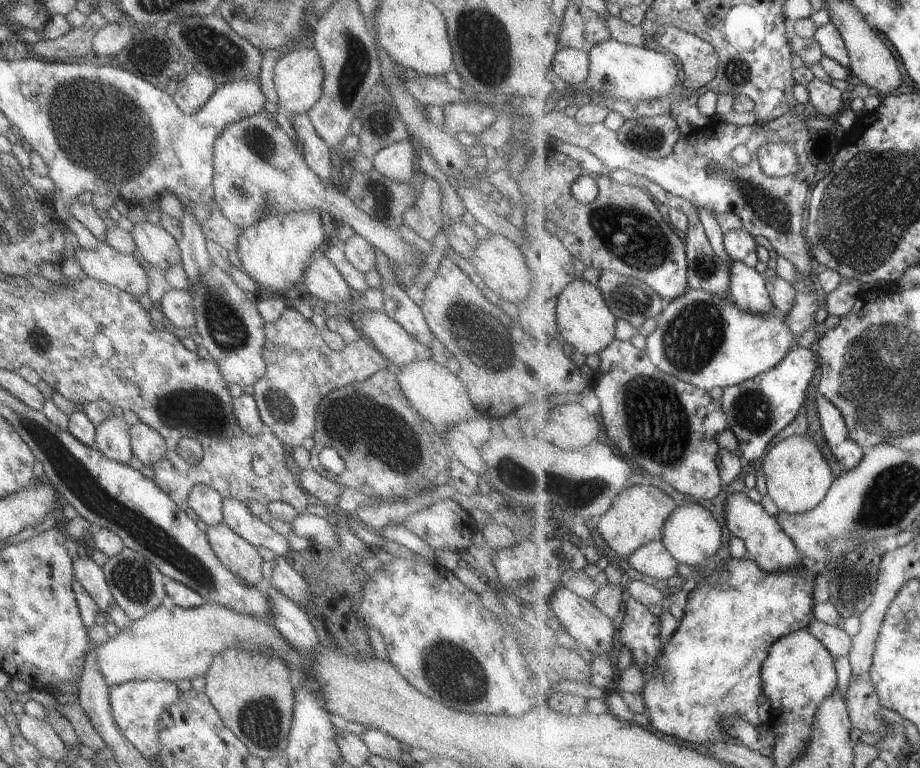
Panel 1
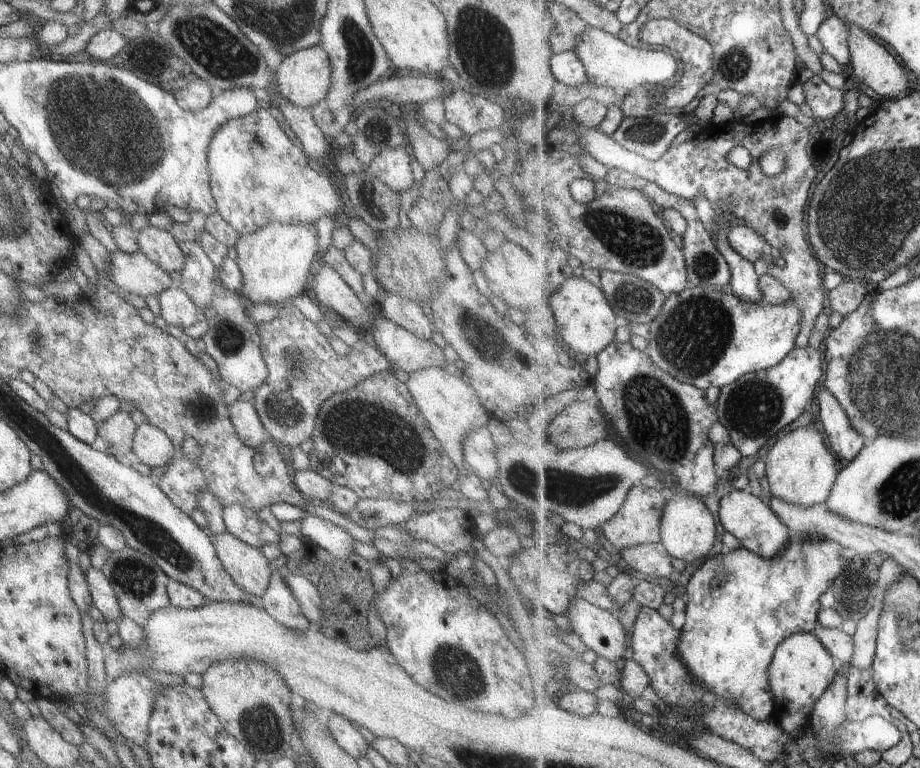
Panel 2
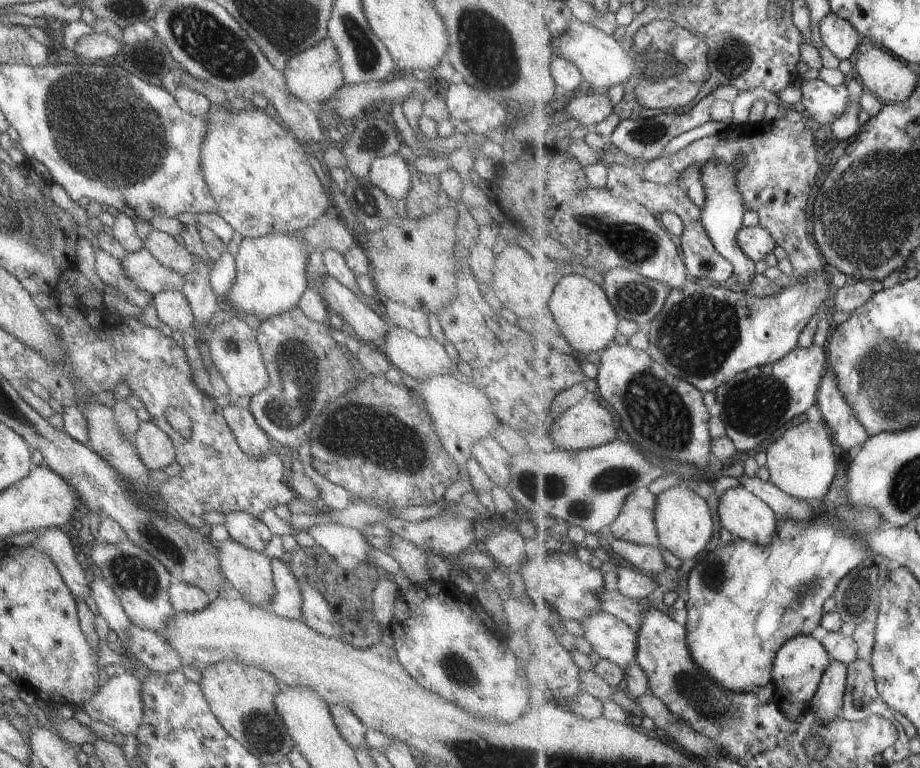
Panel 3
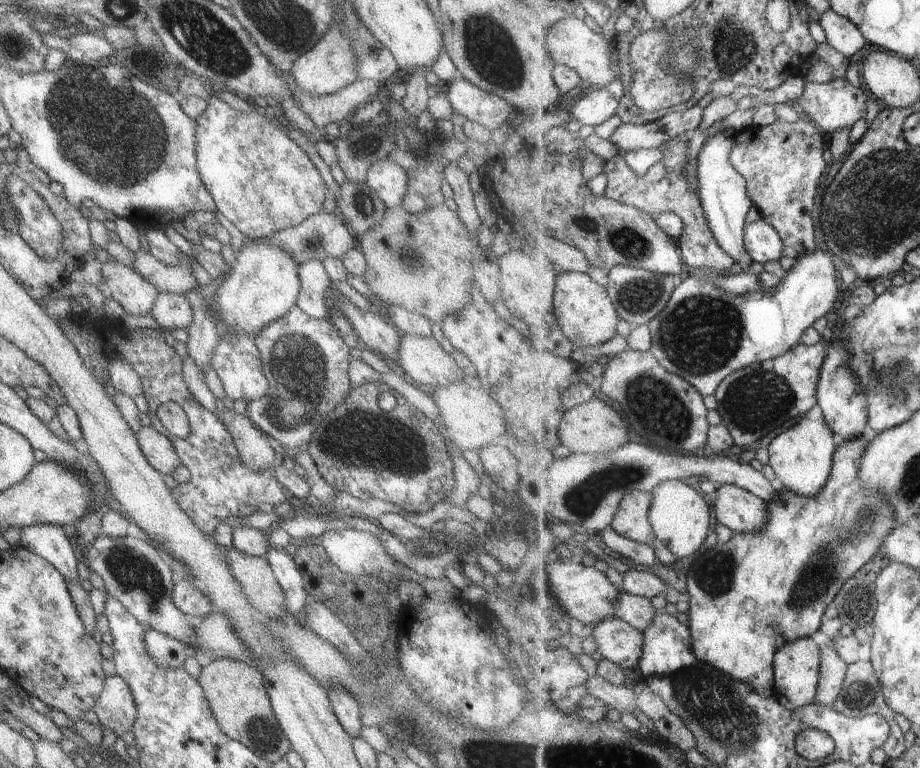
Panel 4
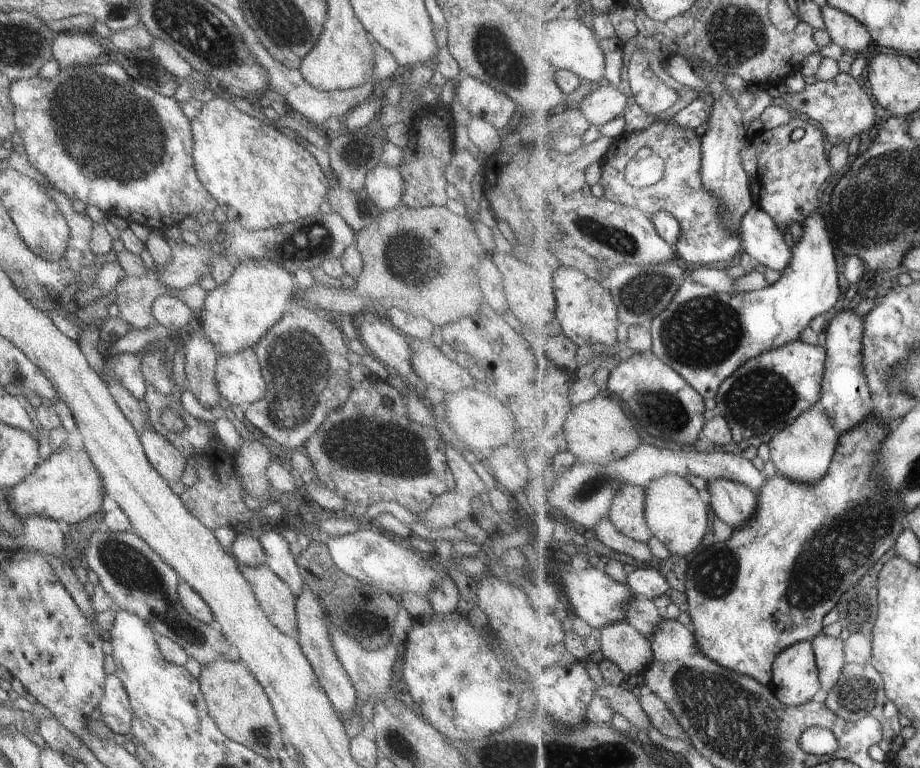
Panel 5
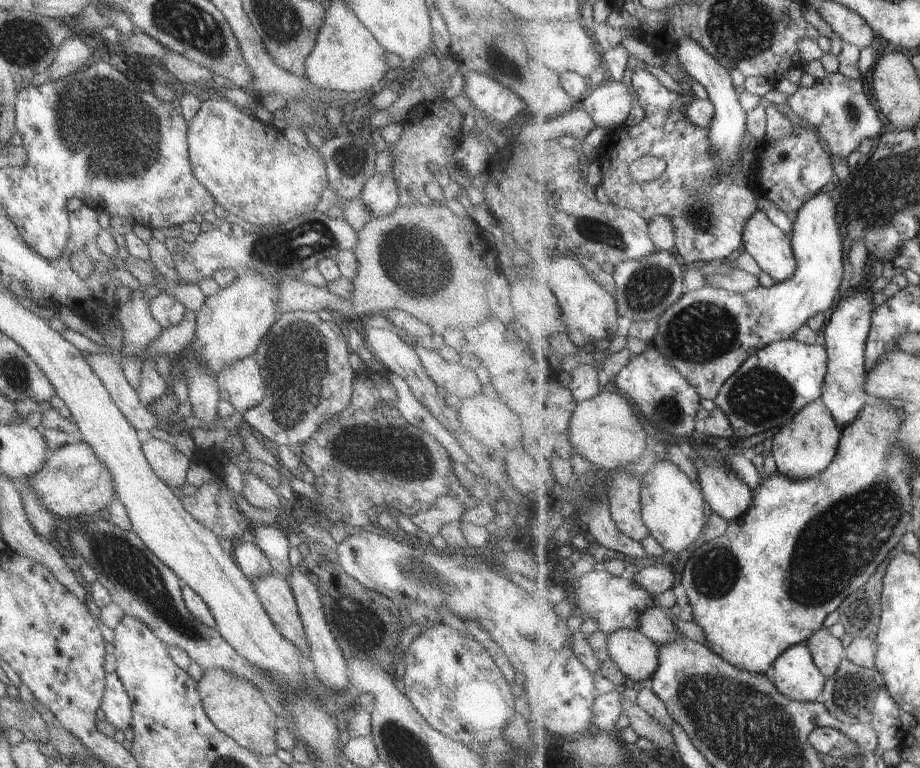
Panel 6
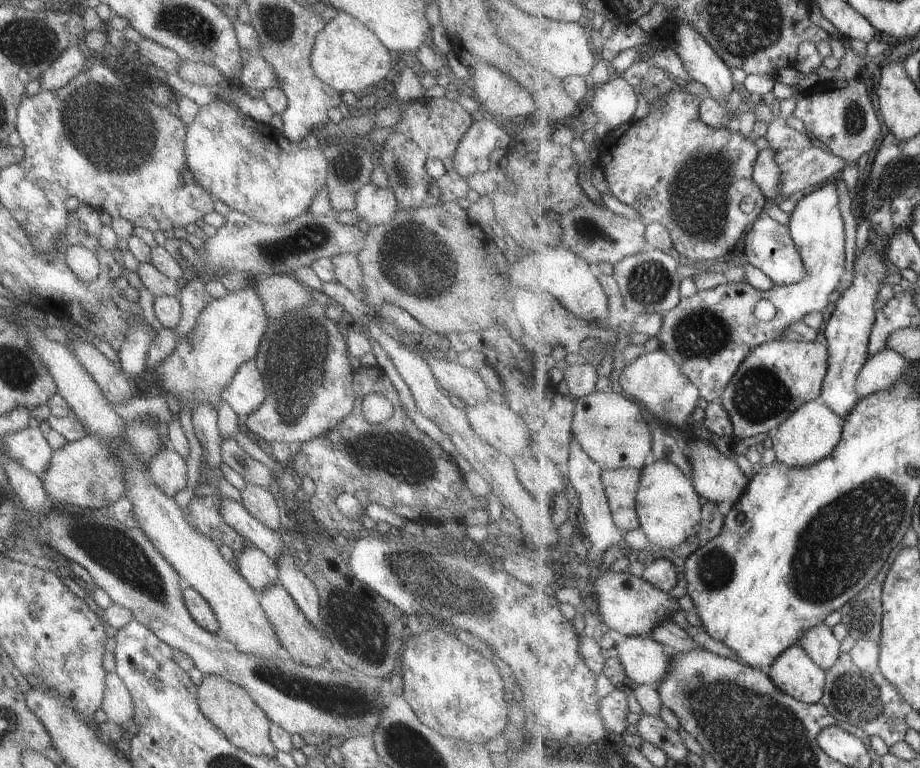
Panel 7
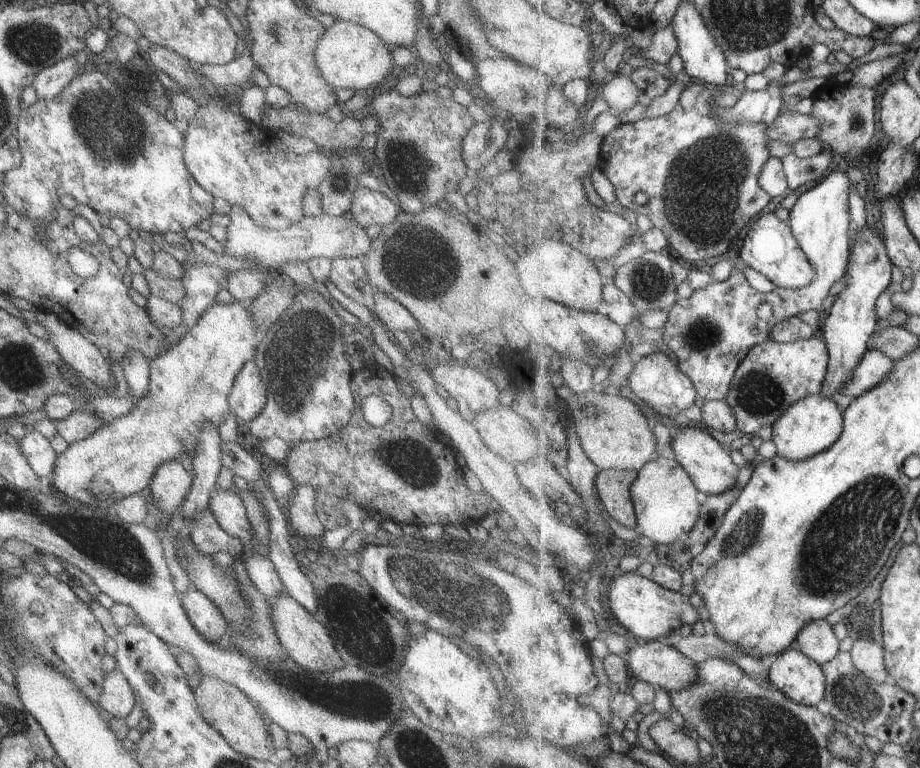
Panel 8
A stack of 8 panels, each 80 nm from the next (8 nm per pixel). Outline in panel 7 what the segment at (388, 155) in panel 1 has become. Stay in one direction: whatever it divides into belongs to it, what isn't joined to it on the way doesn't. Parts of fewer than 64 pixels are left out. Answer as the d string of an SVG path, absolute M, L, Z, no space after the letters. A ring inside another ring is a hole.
M369 181L355 192L352 213L367 224L387 222L397 212L397 202L390 188L379 188Z

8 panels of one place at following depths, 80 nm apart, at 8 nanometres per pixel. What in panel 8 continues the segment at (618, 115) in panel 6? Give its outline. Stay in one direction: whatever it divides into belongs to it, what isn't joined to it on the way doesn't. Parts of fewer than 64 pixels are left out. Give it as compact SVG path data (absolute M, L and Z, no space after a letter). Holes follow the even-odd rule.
M619 76L611 79L601 90L608 102L608 110L618 118L621 111L633 108L639 100L639 87L628 76Z

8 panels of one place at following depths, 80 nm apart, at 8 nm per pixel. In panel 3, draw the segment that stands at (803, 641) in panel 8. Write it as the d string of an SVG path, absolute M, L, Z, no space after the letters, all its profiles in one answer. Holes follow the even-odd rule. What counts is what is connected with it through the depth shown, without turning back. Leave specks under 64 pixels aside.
M831 657L824 678L810 707L817 716L831 718L839 716L847 688L848 666Z

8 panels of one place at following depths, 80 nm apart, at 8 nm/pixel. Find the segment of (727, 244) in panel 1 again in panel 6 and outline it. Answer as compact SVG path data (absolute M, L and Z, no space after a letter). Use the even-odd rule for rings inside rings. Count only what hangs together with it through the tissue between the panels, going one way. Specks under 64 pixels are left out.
M761 210L753 212L753 218L745 226L744 248L760 270L776 283L789 280L797 271L792 238L775 226Z

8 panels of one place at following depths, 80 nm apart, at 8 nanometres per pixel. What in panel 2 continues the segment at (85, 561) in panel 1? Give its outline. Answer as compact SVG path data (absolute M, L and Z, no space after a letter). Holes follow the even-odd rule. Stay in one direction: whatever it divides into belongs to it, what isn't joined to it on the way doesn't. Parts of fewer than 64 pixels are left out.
M91 567L84 572L84 577L94 608L99 610L105 622L107 620L117 622L117 617L120 616L120 608L105 575L100 570Z

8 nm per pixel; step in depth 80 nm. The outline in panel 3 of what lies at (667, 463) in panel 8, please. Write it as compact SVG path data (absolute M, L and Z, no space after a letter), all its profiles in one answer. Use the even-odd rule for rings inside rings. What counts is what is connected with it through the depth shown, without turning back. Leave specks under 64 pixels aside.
M674 485L658 494L655 520L661 546L683 560L691 560L693 558L697 561L706 552L707 544L709 544L711 536L715 534L715 518L713 518L713 512L711 512L709 504L695 490L685 488L685 486Z

